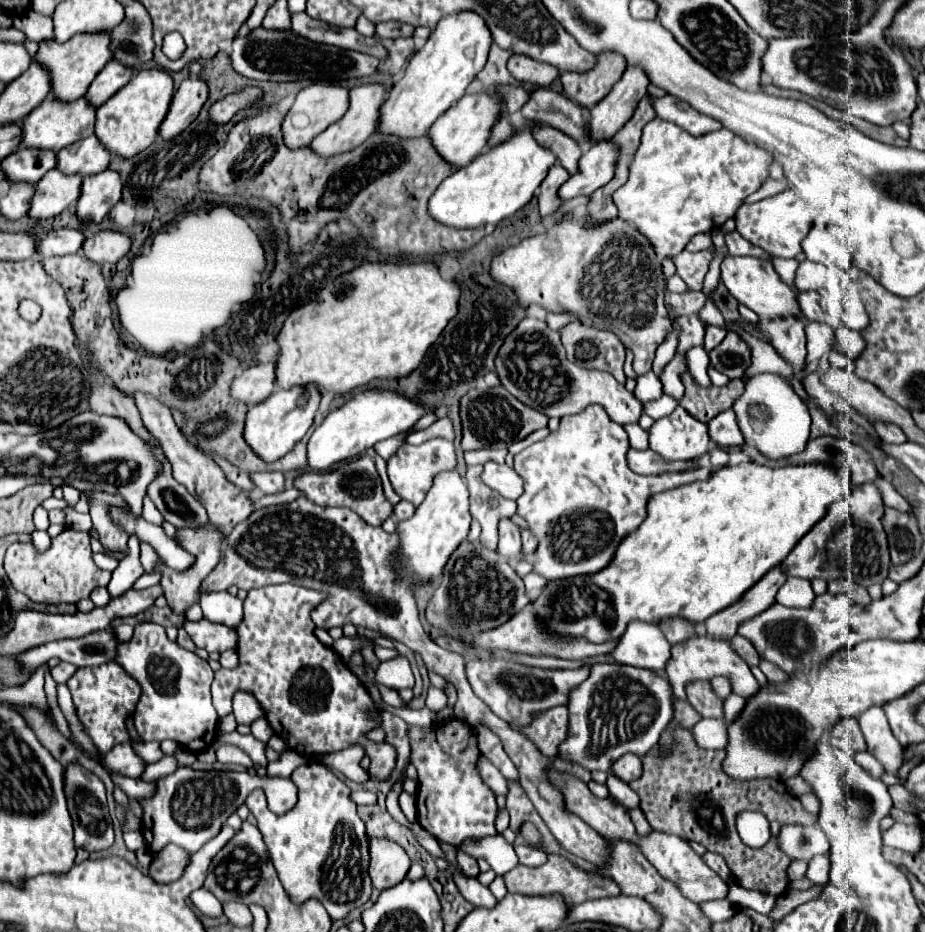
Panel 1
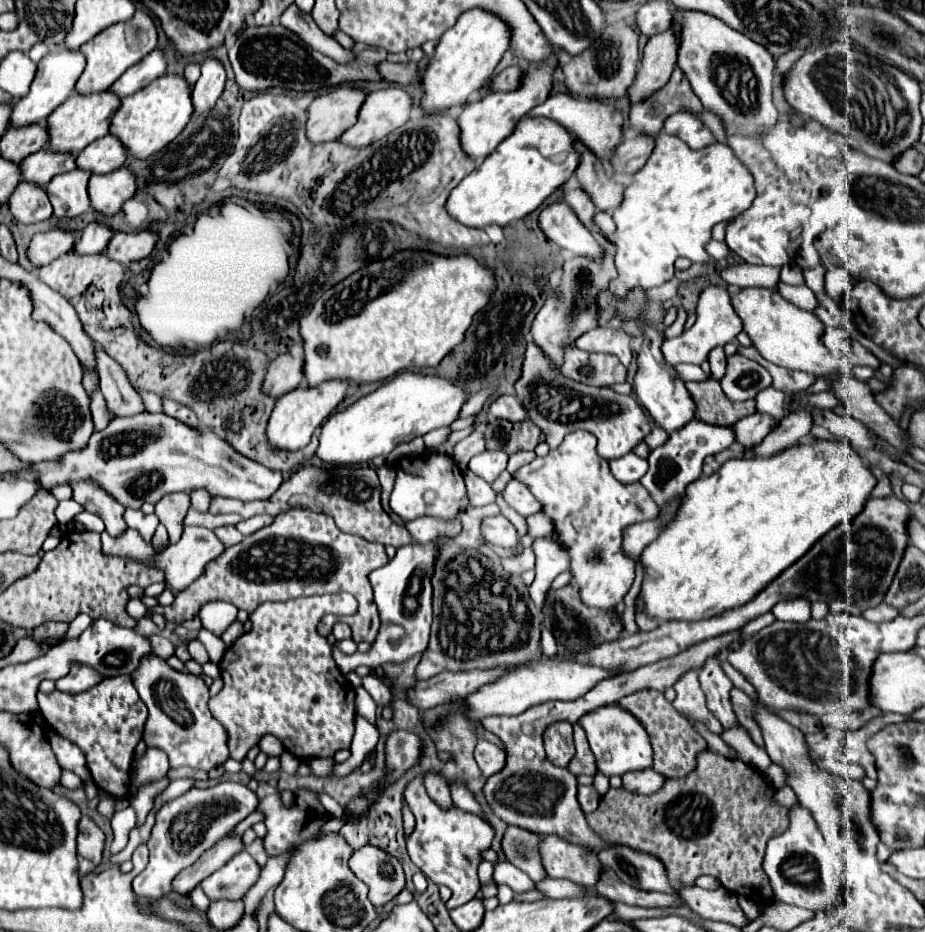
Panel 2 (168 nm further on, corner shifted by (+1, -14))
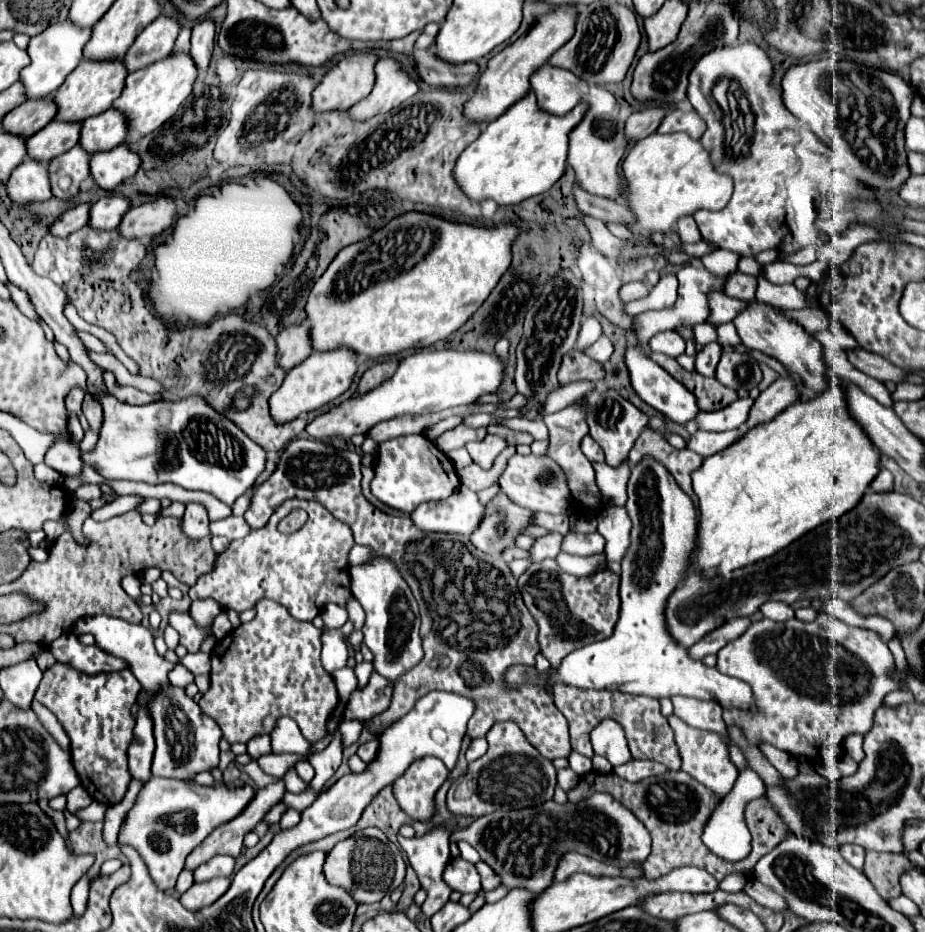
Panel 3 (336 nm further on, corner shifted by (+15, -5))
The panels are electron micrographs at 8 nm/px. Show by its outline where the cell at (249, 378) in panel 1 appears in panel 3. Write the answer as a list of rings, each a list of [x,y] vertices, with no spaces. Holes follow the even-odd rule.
[[[302,323],[298,327],[286,327],[276,337],[276,361],[278,367],[284,371],[290,371],[292,367],[300,365],[310,353],[308,345],[308,325]]]

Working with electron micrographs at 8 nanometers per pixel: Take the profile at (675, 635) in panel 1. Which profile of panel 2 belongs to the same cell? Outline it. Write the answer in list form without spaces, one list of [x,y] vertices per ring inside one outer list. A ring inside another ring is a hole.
[[[695,670],[684,674],[682,680],[678,680],[678,686],[674,686],[674,690],[678,692],[678,696],[672,702],[672,706],[678,710],[678,714],[682,714],[686,720],[704,722],[710,732],[714,732],[716,736],[722,736],[720,722],[706,708],[706,698],[704,698],[704,692],[700,687]]]

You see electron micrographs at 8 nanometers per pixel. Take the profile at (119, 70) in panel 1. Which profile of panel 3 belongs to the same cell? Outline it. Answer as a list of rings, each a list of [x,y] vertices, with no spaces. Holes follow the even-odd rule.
[[[158,17],[152,21],[132,43],[124,57],[124,67],[128,73],[134,73],[138,69],[144,69],[156,61],[166,59],[172,53],[176,35],[180,31],[180,25],[176,19],[170,17]]]

